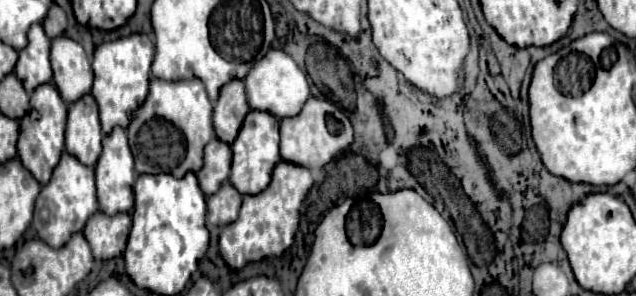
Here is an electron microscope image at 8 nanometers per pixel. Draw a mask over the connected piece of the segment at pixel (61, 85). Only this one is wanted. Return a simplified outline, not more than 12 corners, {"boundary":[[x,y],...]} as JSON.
{"boundary":[[52,41],[54,85],[66,103],[92,89],[92,67],[80,43]]}

